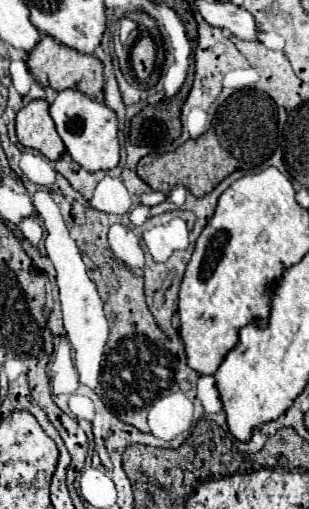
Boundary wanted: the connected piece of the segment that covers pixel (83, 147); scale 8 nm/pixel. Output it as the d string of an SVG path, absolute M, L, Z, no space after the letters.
M64 89L58 91L54 103L50 105L50 117L56 125L60 139L66 145L70 157L86 171L108 171L114 169L120 161L120 147L118 147L118 121L116 113L108 109L104 103L98 103L78 89Z

